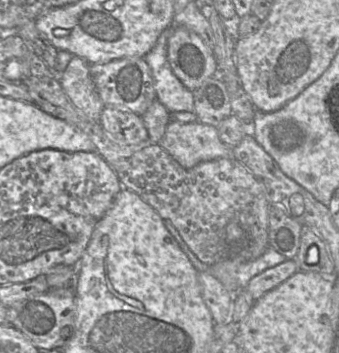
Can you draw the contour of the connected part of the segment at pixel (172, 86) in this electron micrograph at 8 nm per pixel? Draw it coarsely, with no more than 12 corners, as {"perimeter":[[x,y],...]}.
{"perimeter":[[173,26],[143,59],[156,100],[170,113],[194,112],[193,93],[167,58]]}

